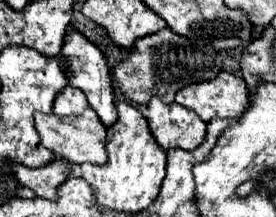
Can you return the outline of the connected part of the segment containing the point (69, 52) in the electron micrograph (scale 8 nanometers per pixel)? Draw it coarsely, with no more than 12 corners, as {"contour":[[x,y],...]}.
{"contour":[[70,30],[62,44],[68,86],[104,126],[118,120],[100,48]]}

